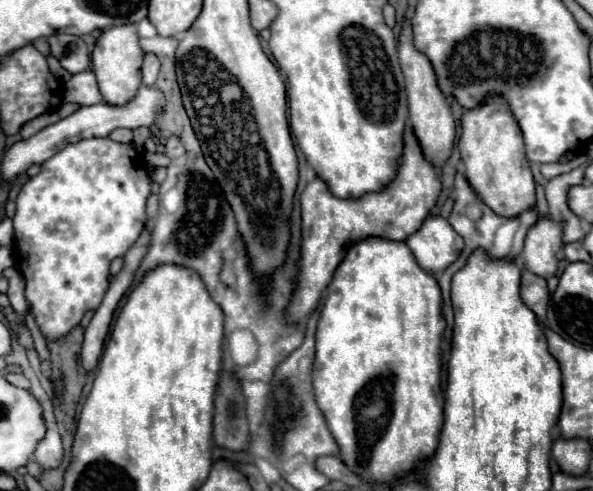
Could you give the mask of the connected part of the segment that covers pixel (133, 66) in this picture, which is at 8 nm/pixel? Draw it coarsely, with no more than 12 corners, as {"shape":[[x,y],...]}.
{"shape":[[112,25],[92,51],[104,101],[124,105],[142,81],[134,25]]}

